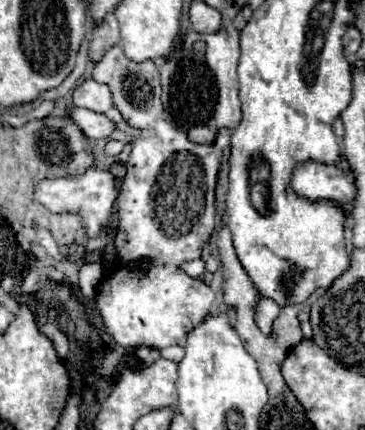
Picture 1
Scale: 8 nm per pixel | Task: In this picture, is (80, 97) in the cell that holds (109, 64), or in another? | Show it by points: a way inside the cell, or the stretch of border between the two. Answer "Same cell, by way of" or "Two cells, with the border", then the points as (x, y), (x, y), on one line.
Two cells, with the border (90, 77), (93, 80), (96, 80), (101, 84), (106, 84), (109, 87), (109, 90), (112, 94), (113, 107)

